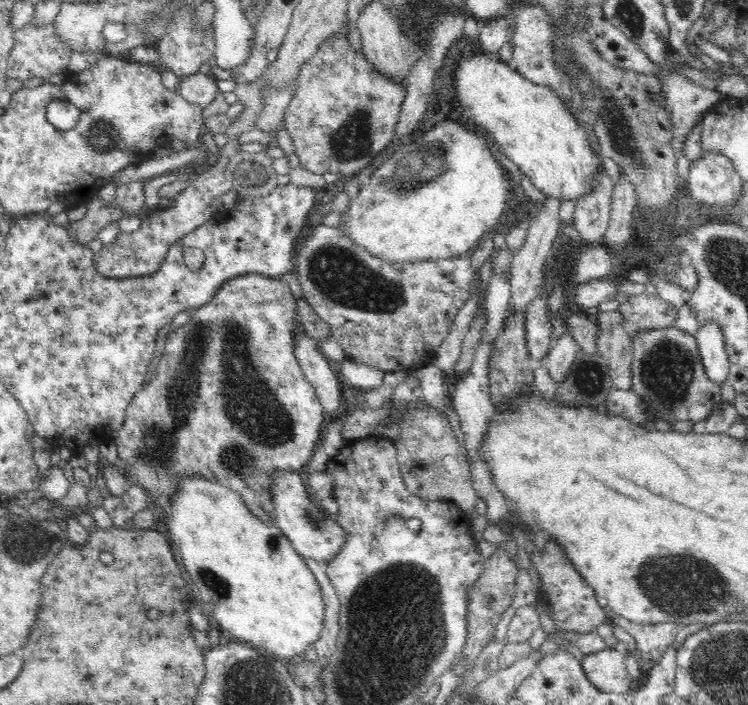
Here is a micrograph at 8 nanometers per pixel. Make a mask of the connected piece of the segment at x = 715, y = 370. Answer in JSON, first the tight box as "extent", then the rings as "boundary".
{"extent":[695,322,730,386],"boundary":[[[706,322],[697,330],[695,337],[708,378],[721,386],[727,382],[730,366],[722,329],[713,322]]]}

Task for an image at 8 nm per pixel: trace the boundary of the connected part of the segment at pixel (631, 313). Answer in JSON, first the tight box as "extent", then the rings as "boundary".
{"extent":[618,293,678,337],"boundary":[[[643,293],[629,296],[618,311],[624,317],[623,327],[631,337],[644,330],[658,330],[674,325],[678,308],[658,296]]]}

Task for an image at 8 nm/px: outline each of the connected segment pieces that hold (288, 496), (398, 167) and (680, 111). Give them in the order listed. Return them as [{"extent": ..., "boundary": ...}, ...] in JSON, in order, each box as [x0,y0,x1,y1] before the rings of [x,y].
[{"extent":[273,470,348,563],"boundary":[[[280,470],[274,474],[273,507],[275,508],[276,526],[294,545],[294,549],[306,559],[318,563],[331,562],[342,550],[348,539],[347,532],[318,506],[312,497],[304,473],[294,473],[290,470]]]},{"extent":[339,119,516,262],"boundary":[[[444,119],[424,133],[418,142],[412,142],[412,144],[402,147],[398,152],[394,152],[386,162],[374,170],[368,184],[361,186],[358,194],[350,198],[348,210],[341,212],[342,224],[339,227],[350,237],[350,241],[354,241],[356,245],[364,247],[368,252],[388,262],[435,261],[439,258],[467,256],[469,250],[480,242],[486,232],[496,230],[498,224],[505,221],[503,214],[506,212],[506,204],[514,202],[514,198],[516,198],[516,194],[512,192],[512,179],[504,168],[504,165],[496,158],[490,139],[484,136],[482,132],[474,130],[460,120]]]},{"extent":[657,70,724,156],"boundary":[[[662,70],[657,78],[662,83],[667,111],[673,124],[672,149],[678,156],[684,151],[687,138],[698,120],[724,96],[675,72],[671,74]]]}]

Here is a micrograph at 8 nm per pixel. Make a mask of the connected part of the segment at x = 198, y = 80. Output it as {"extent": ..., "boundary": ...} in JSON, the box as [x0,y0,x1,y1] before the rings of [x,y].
{"extent":[176,72,219,109],"boundary":[[[200,72],[181,78],[176,88],[190,104],[204,109],[216,98],[219,90],[216,79],[212,75]]]}

